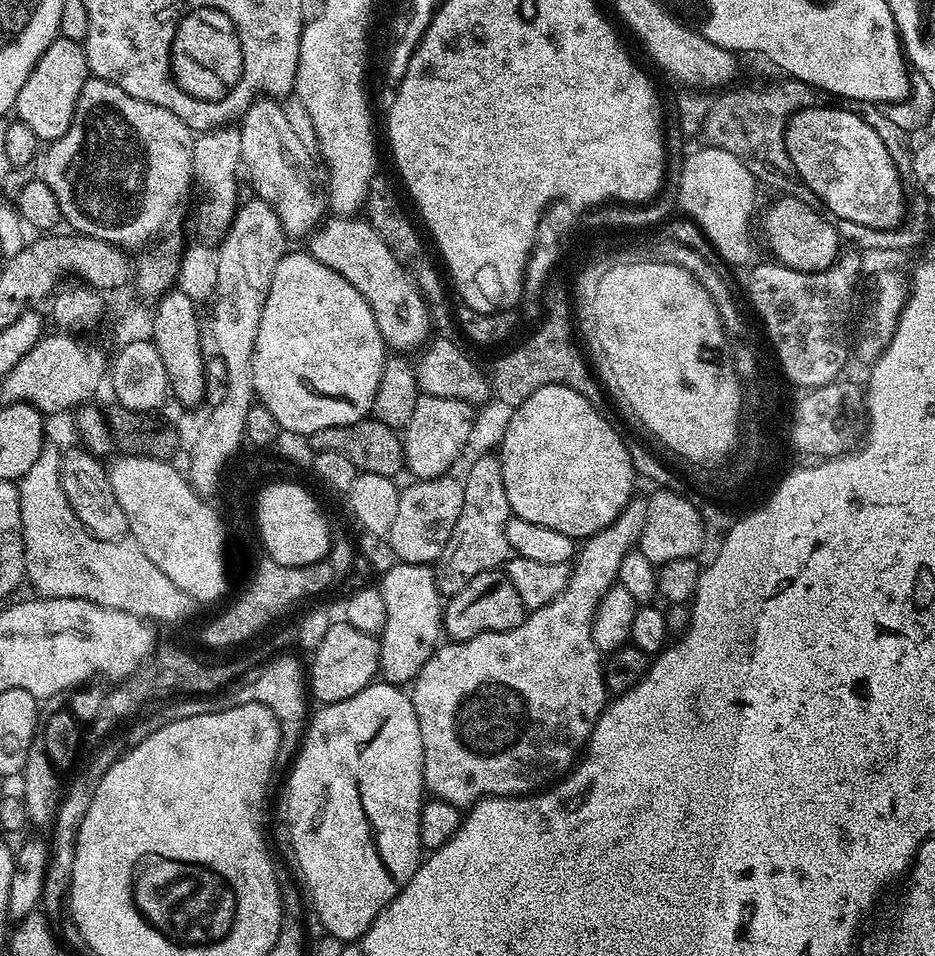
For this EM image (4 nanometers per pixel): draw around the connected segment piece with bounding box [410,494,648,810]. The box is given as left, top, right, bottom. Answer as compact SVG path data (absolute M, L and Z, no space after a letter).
M640 494L633 495L627 506L598 534L587 537L579 545L574 557L574 567L570 578L566 582L566 590L554 602L546 606L529 611L524 621L505 632L487 632L478 634L469 640L457 640L455 642L444 642L432 653L432 657L422 666L422 670L416 675L414 683L410 688L414 714L418 714L418 730L422 734L422 750L424 751L424 787L437 800L450 802L456 808L467 810L473 804L483 800L486 796L527 796L539 792L561 779L577 763L582 749L587 744L598 718L604 712L604 705L610 699L608 685L604 678L605 665L602 663L602 654L594 646L592 637L592 623L598 602L610 590L612 585L617 583L622 566L622 558L628 552L633 551L634 546L639 545L642 526L646 526L646 510L648 509L647 499Z

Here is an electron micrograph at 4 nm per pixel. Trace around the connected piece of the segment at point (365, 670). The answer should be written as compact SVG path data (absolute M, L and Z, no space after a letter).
M334 622L311 656L312 668L310 664L306 672L306 684L311 695L320 699L321 705L342 702L358 694L358 690L377 679L380 671L379 639L370 634L362 634L362 630L354 630L354 626L346 622Z

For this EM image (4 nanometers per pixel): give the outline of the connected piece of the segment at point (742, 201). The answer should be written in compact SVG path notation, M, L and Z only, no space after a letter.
M700 146L684 160L680 168L680 209L710 238L721 261L740 268L751 265L752 246L748 238L748 223L756 204L758 181L740 159L726 150Z

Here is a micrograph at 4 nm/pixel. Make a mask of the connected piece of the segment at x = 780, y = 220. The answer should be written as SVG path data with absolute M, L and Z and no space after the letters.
M784 194L764 212L764 240L775 259L787 268L803 272L821 272L830 267L840 255L842 245L836 233L837 225L823 211L815 212L796 194Z

